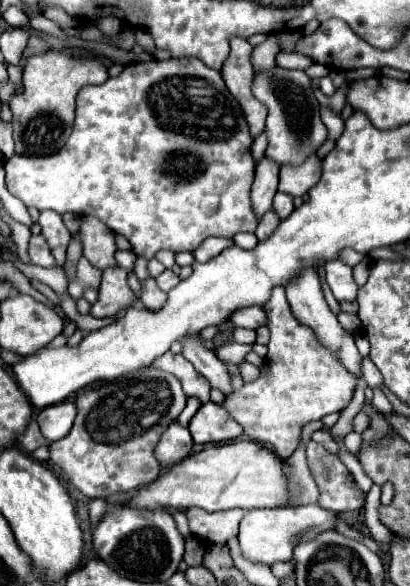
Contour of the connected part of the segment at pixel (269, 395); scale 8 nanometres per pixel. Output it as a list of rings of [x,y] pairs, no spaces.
[[[282,286],[272,288],[270,300],[262,308],[270,330],[266,356],[268,374],[262,374],[258,380],[244,384],[238,392],[232,392],[222,406],[228,410],[230,418],[244,428],[246,436],[272,446],[278,456],[288,458],[300,444],[304,424],[320,420],[320,416],[330,412],[340,412],[350,404],[356,378],[318,342],[312,328],[294,318]]]

